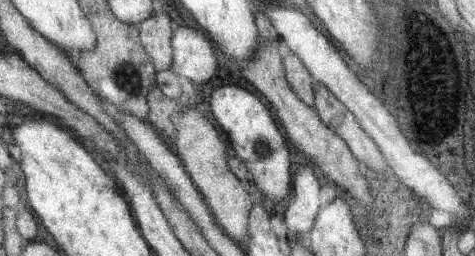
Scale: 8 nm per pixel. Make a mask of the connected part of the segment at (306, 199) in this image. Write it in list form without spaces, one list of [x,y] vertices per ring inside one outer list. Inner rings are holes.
[[[302,168],[298,174],[294,174],[292,200],[282,216],[284,226],[288,230],[286,240],[298,238],[302,236],[302,232],[310,232],[314,218],[320,210],[318,194],[320,194],[320,184],[314,178],[312,168]]]

